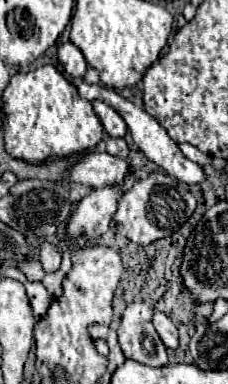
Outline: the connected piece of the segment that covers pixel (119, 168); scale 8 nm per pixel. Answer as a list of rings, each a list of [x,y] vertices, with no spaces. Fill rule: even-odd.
[[[89,153],[67,173],[67,183],[83,183],[89,187],[107,187],[123,183],[131,171],[127,159],[113,157],[109,153]]]

